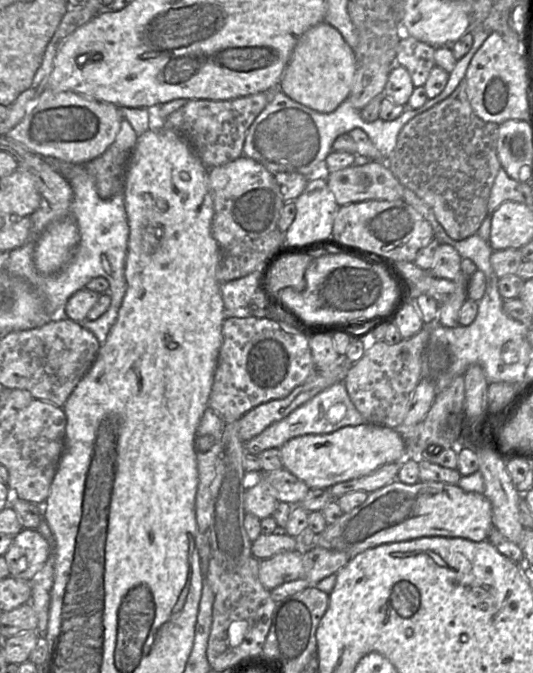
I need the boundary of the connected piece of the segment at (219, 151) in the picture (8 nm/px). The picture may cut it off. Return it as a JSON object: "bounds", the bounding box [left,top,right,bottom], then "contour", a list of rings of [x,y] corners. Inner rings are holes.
{"bounds":[163,90,274,168],"contour":[[[274,90],[231,100],[188,100],[163,121],[163,128],[176,132],[208,168],[227,164],[243,156],[247,130],[270,102]]]}

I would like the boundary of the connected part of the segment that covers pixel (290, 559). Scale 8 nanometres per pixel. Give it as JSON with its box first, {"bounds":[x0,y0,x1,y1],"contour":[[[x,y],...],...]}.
{"bounds":[259,551,305,591],"contour":[[[298,551],[280,552],[259,562],[259,580],[269,591],[302,578],[305,578],[305,567],[303,555]]]}

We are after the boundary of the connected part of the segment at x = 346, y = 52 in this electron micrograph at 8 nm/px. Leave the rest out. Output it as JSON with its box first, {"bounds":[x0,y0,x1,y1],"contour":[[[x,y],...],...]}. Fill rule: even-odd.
{"bounds":[279,21,357,113],"contour":[[[326,21],[308,29],[296,43],[279,89],[292,100],[322,113],[333,112],[350,95],[357,60],[341,33]]]}

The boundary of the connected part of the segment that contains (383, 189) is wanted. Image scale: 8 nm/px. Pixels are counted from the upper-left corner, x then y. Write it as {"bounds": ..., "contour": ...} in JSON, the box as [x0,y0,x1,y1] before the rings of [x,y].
{"bounds":[327,160,404,207],"contour":[[[381,160],[331,172],[327,184],[340,207],[368,200],[400,200],[404,194],[404,186]]]}

